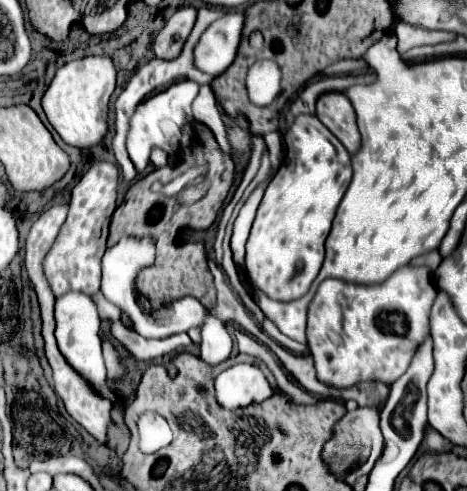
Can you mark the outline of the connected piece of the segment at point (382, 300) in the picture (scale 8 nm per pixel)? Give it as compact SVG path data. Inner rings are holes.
M401 267L387 281L359 285L341 279L325 279L309 309L307 341L315 359L319 381L335 387L351 387L359 381L397 381L415 357L419 345L431 335L429 315L437 287L429 267Z

